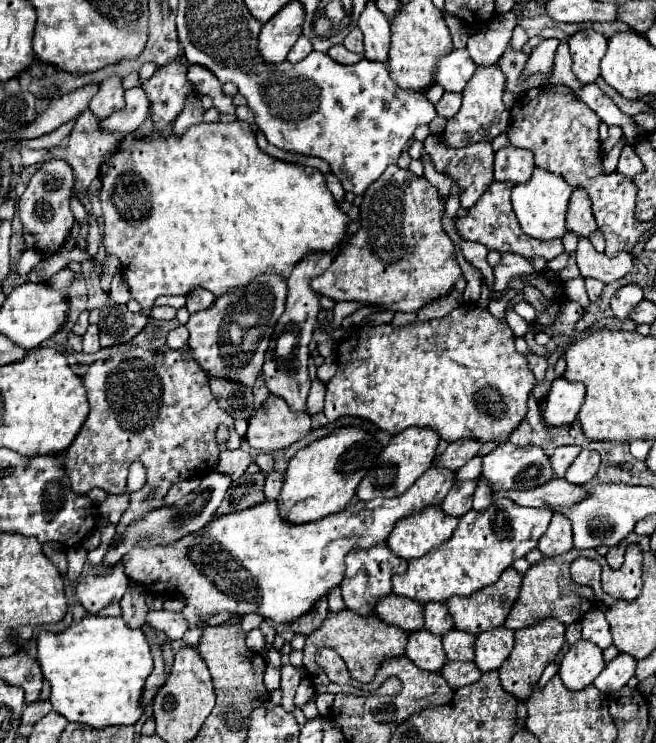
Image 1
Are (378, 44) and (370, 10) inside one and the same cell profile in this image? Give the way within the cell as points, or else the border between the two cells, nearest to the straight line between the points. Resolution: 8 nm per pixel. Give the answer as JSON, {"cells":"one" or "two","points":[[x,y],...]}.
{"cells":"one","points":[[380,38]]}

